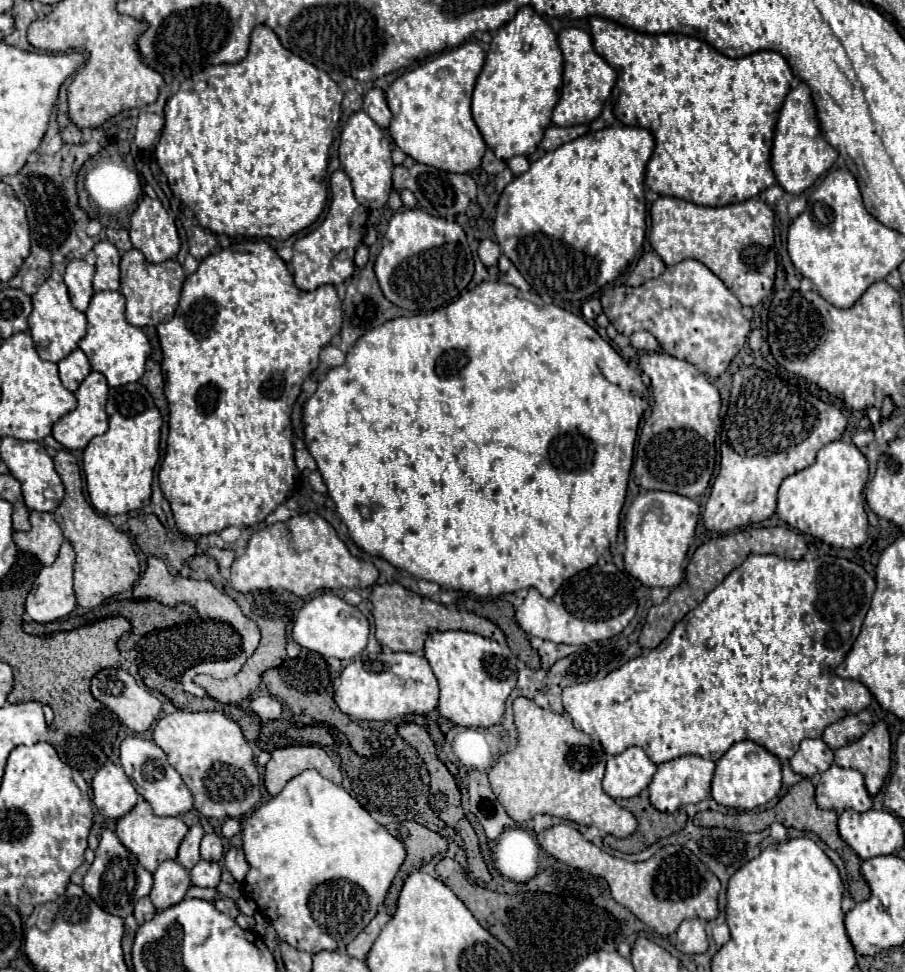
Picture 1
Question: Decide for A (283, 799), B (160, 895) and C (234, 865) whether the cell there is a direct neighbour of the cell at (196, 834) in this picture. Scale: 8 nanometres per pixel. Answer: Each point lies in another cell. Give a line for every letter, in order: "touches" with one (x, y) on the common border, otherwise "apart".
A: apart
B: touches (182, 865)
C: apart

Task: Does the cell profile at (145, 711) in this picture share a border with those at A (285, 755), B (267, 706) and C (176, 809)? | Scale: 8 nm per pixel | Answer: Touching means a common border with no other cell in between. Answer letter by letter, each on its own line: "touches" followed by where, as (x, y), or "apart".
A: apart
B: apart
C: touches (136, 734)

